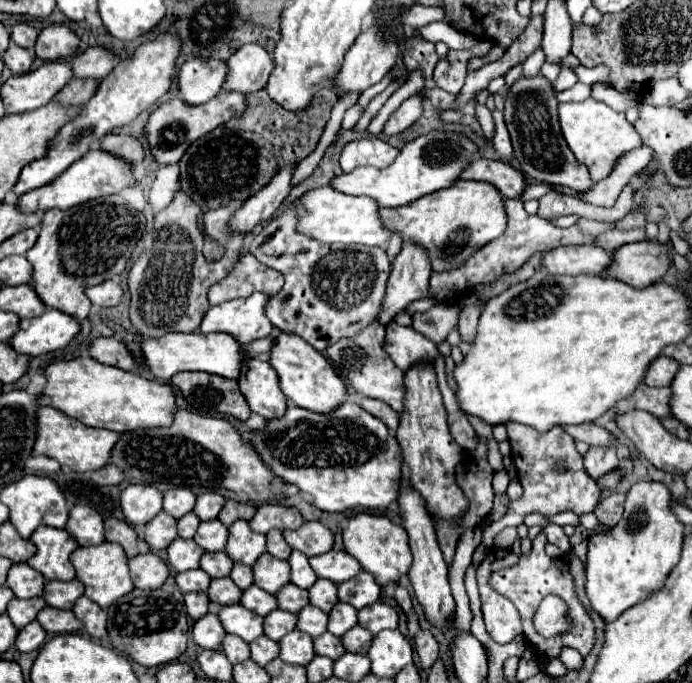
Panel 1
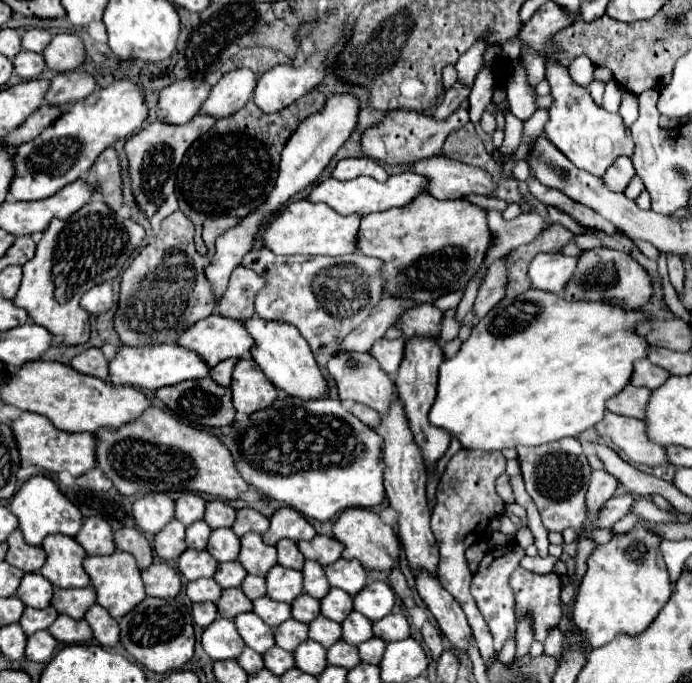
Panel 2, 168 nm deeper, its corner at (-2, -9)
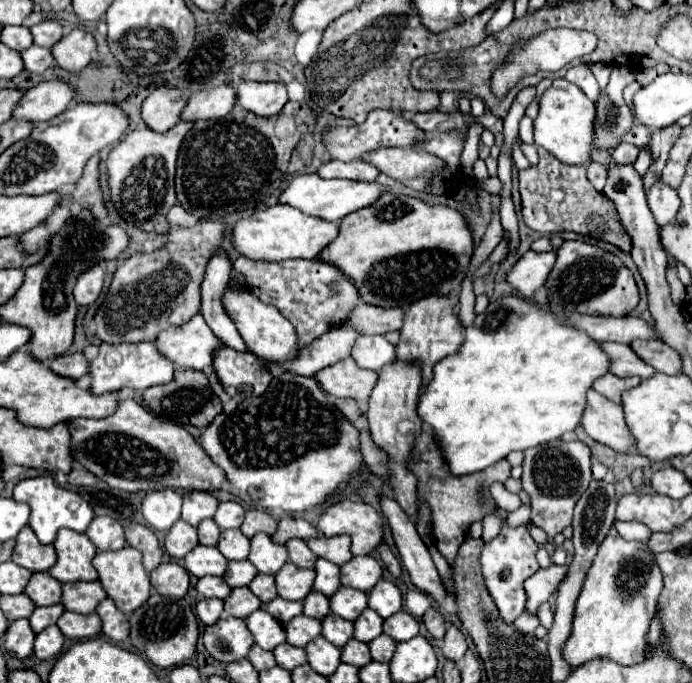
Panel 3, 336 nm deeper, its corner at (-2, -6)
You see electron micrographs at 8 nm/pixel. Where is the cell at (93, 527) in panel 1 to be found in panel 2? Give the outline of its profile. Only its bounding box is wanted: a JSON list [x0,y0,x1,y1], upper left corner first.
[76,517,116,555]

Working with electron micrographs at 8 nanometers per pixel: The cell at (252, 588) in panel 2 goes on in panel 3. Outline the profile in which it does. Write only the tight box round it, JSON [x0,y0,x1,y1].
[248,574,276,602]

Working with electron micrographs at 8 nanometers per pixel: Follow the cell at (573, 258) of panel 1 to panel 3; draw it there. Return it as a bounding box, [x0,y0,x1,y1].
[508,250,556,298]

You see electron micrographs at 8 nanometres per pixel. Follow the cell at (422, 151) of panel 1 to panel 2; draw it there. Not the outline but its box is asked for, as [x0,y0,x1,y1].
[306,171,424,215]

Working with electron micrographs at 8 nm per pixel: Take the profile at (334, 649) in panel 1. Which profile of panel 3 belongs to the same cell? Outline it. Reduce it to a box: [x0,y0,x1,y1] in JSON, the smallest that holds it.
[342,640,370,666]

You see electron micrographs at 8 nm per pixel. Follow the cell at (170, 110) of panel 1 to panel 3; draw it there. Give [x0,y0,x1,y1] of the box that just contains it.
[106,120,194,232]

